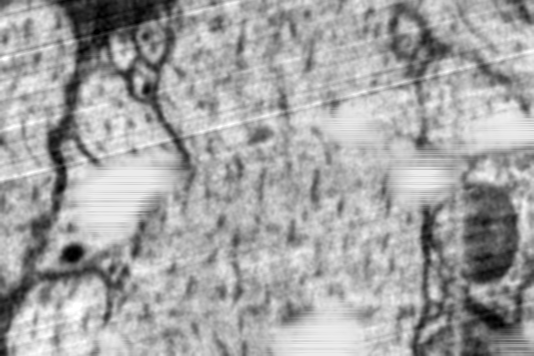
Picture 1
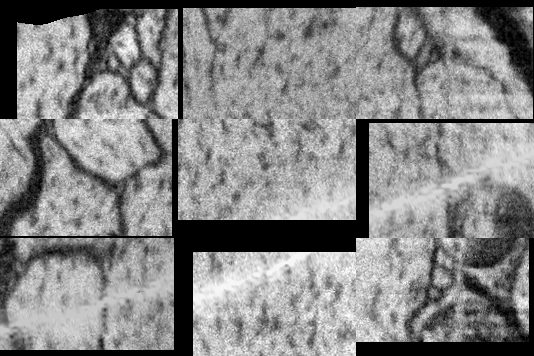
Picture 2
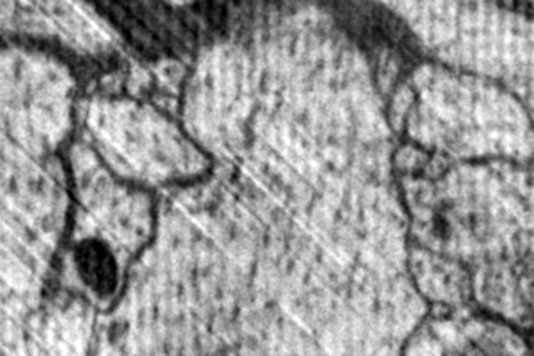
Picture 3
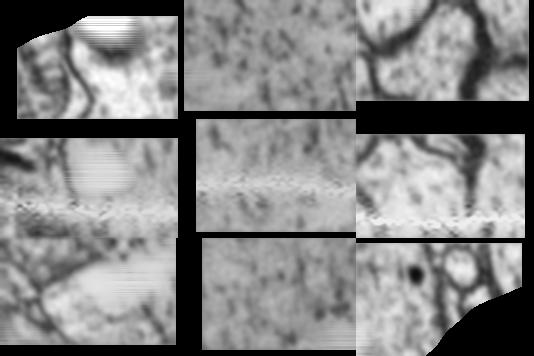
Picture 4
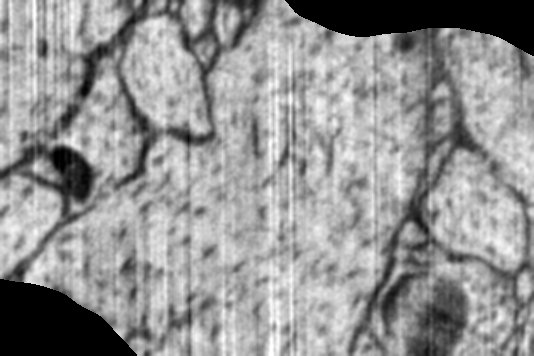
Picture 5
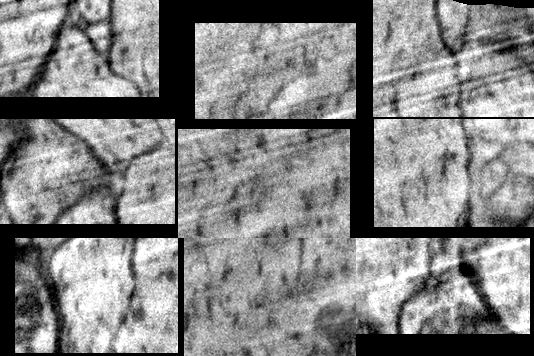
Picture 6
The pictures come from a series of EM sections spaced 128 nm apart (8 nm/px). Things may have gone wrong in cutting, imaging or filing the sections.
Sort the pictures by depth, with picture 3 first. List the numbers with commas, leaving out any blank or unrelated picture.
3, 5, 1, 2, 4, 6

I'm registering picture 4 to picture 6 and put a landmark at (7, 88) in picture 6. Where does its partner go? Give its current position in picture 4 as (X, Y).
(497, 165)

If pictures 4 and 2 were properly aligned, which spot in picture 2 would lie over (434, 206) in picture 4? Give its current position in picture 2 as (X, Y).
(106, 111)

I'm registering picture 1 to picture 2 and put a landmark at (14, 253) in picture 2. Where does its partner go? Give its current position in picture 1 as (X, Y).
(27, 257)

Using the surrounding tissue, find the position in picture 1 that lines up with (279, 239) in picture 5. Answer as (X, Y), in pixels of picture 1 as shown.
(306, 227)

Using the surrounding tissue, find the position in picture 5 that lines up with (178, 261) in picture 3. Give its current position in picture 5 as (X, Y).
(150, 211)

